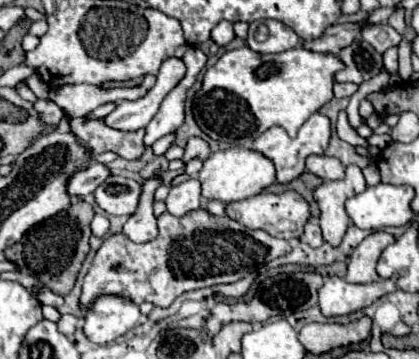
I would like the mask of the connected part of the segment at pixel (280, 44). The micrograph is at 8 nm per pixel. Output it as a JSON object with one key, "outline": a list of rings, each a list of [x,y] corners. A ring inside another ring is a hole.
{"outline":[[[263,19],[263,21],[255,21],[251,23],[249,27],[249,39],[247,39],[247,45],[257,51],[257,53],[279,53],[279,51],[287,51],[287,49],[293,49],[301,43],[301,39],[297,37],[297,33],[283,25],[281,21],[275,21],[275,19]],[[259,25],[265,25],[269,29],[269,37],[265,41],[257,41],[255,39],[255,31]]]}

